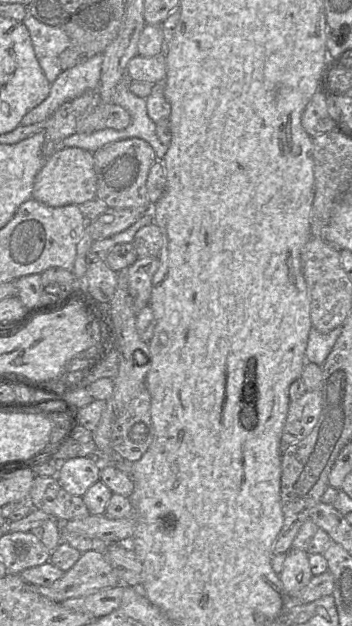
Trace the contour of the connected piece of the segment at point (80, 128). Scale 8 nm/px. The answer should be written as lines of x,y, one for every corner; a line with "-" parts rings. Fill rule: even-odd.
98,103
77,125
76,132
91,133
106,128
125,129
131,122
129,113
119,105

